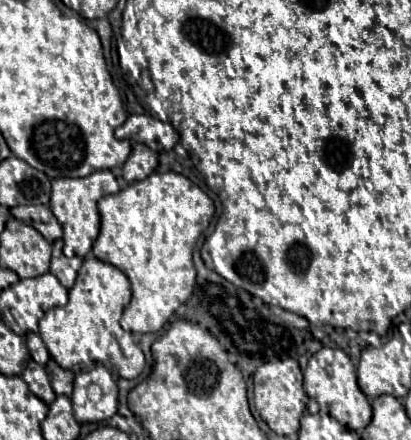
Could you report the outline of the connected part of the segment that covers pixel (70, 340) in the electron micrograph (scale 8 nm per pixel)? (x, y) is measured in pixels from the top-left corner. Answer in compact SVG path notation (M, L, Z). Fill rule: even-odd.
M85 258L81 270L77 272L75 286L69 290L69 302L47 310L39 320L39 334L51 358L61 368L73 372L79 370L80 364L94 362L109 366L117 378L137 378L145 368L145 356L139 345L141 335L121 328L121 316L129 300L131 284L121 270L97 258Z

